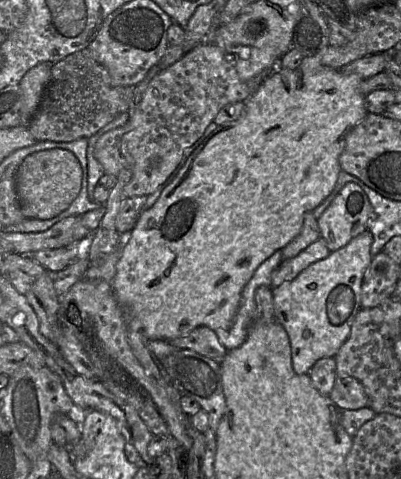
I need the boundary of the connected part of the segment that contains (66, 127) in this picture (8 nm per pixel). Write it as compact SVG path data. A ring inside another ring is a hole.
M88 48L72 53L52 64L51 79L34 113L29 130L37 141L72 142L89 138L121 113L128 111L133 86L115 86L107 69L93 59Z

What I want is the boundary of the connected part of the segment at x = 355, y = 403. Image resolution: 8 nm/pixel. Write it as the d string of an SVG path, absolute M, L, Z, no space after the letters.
M337 377L329 397L343 410L356 410L369 405L369 397L362 383L352 377Z

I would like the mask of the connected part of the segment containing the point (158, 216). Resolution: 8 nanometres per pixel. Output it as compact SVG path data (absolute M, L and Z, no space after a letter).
M325 66L313 74L304 74L299 68L276 68L245 101L244 112L238 119L218 125L203 142L194 144L194 152L187 158L173 181L163 189L151 208L141 212L133 229L125 235L116 264L116 274L111 282L118 305L128 312L135 327L147 340L169 342L186 336L200 326L206 326L213 331L230 328L239 308L242 291L256 269L301 232L304 214L313 211L333 191L341 171L339 157L344 150L346 137L368 114L366 95L360 92L359 87L362 80L358 74L343 74L338 69Z

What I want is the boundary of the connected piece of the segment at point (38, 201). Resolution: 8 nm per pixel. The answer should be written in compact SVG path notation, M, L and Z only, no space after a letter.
M44 150L31 154L22 161L16 172L15 183L23 216L26 219L48 220L68 209L79 195L82 168L76 156L69 150Z

